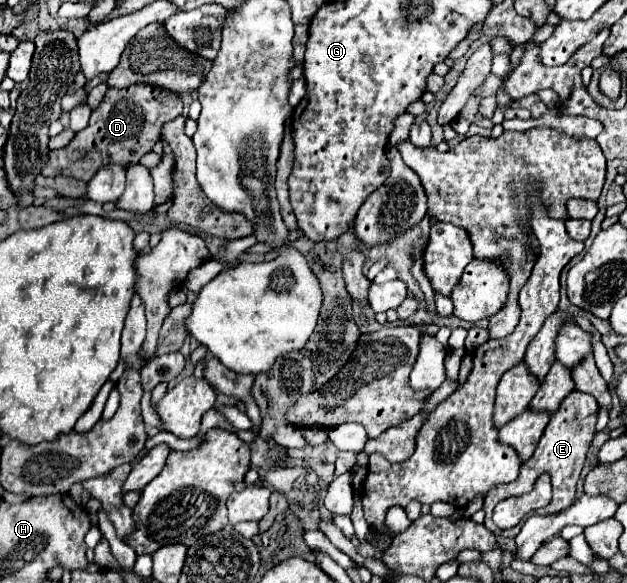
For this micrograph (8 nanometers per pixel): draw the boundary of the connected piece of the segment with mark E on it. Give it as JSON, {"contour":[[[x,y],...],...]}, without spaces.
{"contour":[[[573,390],[563,402],[561,402],[561,406],[559,406],[559,410],[551,416],[551,420],[549,420],[549,424],[547,424],[547,428],[545,428],[545,432],[543,432],[543,436],[541,436],[541,442],[539,442],[539,446],[537,446],[537,450],[535,450],[535,454],[529,458],[529,462],[525,462],[523,466],[521,466],[521,472],[519,472],[519,476],[517,476],[517,480],[511,482],[511,484],[503,484],[503,486],[497,486],[497,488],[493,488],[489,494],[487,494],[487,498],[485,498],[485,502],[483,502],[483,510],[485,510],[485,514],[487,514],[487,518],[485,518],[485,526],[495,534],[495,536],[503,536],[509,538],[515,538],[521,530],[522,525],[520,525],[520,529],[509,529],[509,531],[502,530],[501,528],[497,528],[495,526],[495,522],[491,520],[491,514],[493,514],[493,510],[501,500],[507,500],[507,498],[511,498],[511,496],[521,496],[521,494],[525,494],[525,492],[531,492],[531,488],[533,488],[533,484],[535,484],[535,480],[541,476],[541,474],[549,474],[551,476],[551,484],[553,484],[553,500],[551,500],[551,504],[545,508],[545,512],[539,515],[551,515],[557,514],[557,512],[561,512],[561,510],[565,510],[565,508],[569,508],[569,504],[573,504],[573,500],[575,500],[575,488],[577,488],[577,480],[579,480],[579,474],[581,474],[581,470],[583,470],[583,462],[585,462],[585,454],[587,454],[587,450],[589,450],[589,446],[591,446],[591,442],[593,442],[593,436],[595,436],[595,424],[597,424],[597,412],[599,412],[599,404],[597,404],[597,400],[593,398],[593,396],[589,396],[589,394],[583,394],[583,392],[579,392],[579,390]]]}

